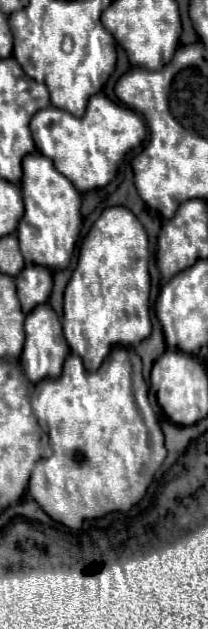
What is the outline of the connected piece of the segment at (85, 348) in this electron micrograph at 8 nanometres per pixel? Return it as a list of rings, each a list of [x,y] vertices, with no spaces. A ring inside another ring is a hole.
[[[109,207],[93,223],[79,249],[79,263],[65,287],[63,333],[75,355],[83,359],[87,371],[97,371],[113,345],[137,345],[151,335],[149,319],[149,241],[139,219],[125,207]]]

